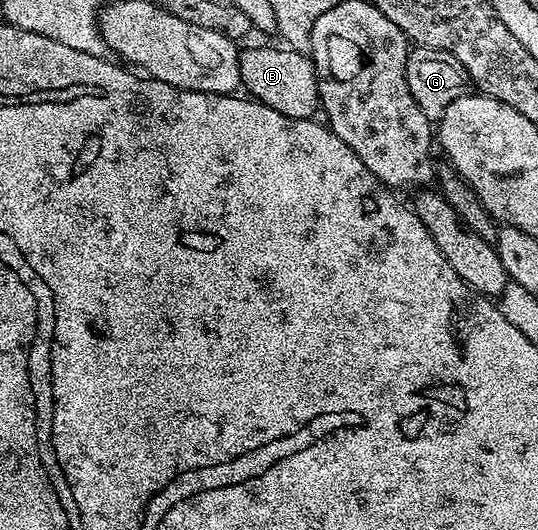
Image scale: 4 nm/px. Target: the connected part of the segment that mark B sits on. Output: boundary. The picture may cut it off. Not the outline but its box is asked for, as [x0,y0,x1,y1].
[239,47,319,119]

